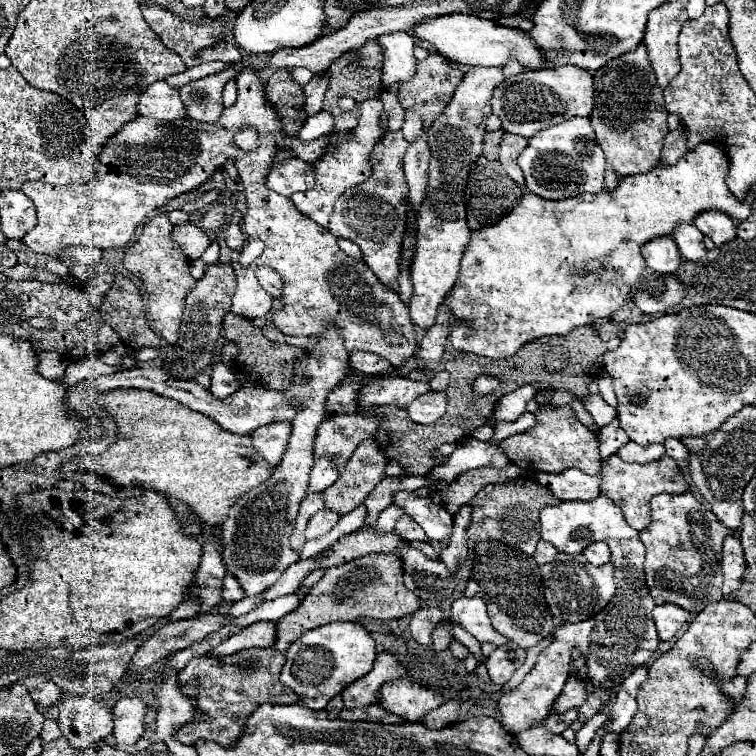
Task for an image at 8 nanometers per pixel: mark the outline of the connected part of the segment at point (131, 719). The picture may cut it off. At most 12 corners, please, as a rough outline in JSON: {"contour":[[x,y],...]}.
{"contour":[[125,697],[113,707],[119,749],[141,739],[147,705]]}

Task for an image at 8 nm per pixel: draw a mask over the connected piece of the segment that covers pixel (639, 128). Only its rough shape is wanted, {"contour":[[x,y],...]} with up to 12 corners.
{"contour":[[647,51],[593,75],[605,187],[659,165],[663,89]]}

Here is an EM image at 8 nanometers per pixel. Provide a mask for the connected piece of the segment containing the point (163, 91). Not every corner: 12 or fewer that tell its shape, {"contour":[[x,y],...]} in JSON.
{"contour":[[165,81],[141,94],[139,115],[163,123],[187,117],[177,89]]}

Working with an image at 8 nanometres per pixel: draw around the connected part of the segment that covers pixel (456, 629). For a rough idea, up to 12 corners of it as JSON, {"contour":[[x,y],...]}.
{"contour":[[452,618],[453,638],[466,646],[478,661],[485,661],[479,642]]}

